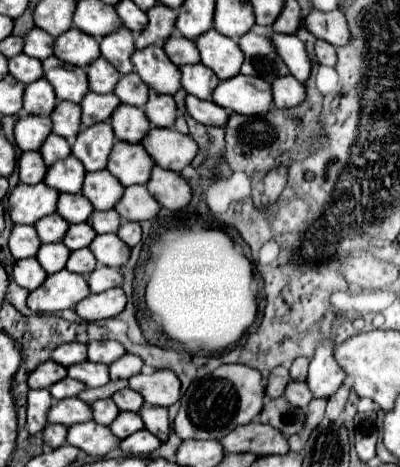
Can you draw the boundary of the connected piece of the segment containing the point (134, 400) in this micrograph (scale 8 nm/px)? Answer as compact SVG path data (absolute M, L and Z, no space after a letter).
M124 388L124 390L118 390L114 396L112 396L114 404L120 408L120 410L132 410L132 412L138 412L140 406L144 404L144 400L140 398L140 394L136 394L134 390L130 388Z

